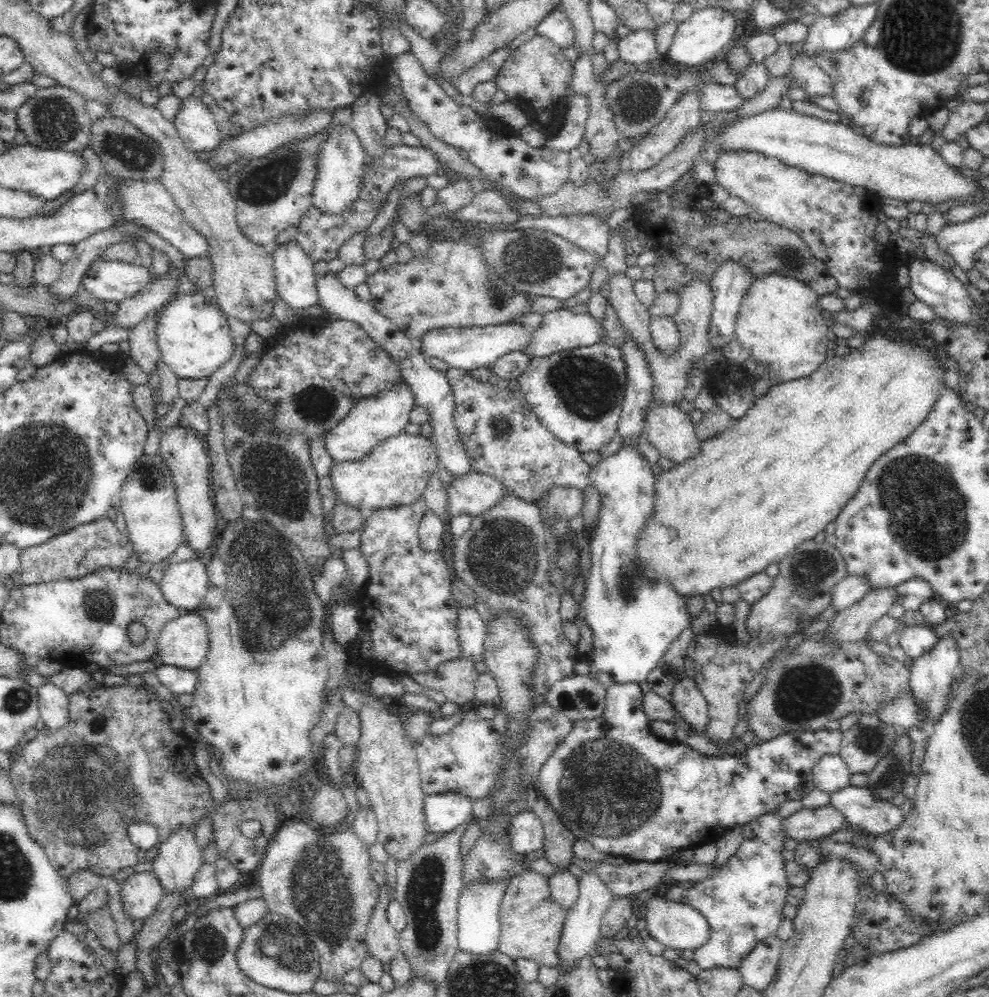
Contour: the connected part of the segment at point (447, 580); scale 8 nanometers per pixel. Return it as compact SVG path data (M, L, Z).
M423 498L407 505L389 506L373 510L366 518L360 536L362 557L368 563L368 578L360 588L357 596L357 606L360 612L360 628L368 633L371 658L353 659L354 644L345 647L346 654L352 665L349 670L356 674L360 670L383 668L393 674L425 673L434 670L442 662L461 657L460 639L458 634L458 618L460 616L459 602L452 592L452 576L439 550L428 551L421 547L418 529L420 521L427 511L426 501Z

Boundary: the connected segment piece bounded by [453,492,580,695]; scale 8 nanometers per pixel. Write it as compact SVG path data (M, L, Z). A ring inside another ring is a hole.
M511 492L491 509L475 516L462 536L455 537L454 561L457 577L470 586L477 599L488 605L492 618L509 614L521 620L522 629L528 627L530 641L536 646L536 662L532 678L526 687L545 695L559 680L572 676L579 654L562 631L560 611L561 590L548 581L548 570L553 567L550 550L546 547L546 528L540 520L536 503L528 503Z

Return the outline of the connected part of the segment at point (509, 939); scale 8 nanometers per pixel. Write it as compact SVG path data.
M528 868L512 878L501 902L499 915L499 952L514 960L528 958L542 967L556 968L559 964L557 947L567 911L551 898L548 877Z

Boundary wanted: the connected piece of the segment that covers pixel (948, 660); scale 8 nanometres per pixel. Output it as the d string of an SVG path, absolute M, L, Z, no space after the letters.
M940 636L936 640L936 644L932 646L928 652L924 652L922 656L909 662L911 677L909 680L909 692L913 697L927 710L929 716L930 727L944 714L944 710L948 708L950 702L950 686L954 682L954 678L963 674L960 666L959 650L955 638L948 636Z

